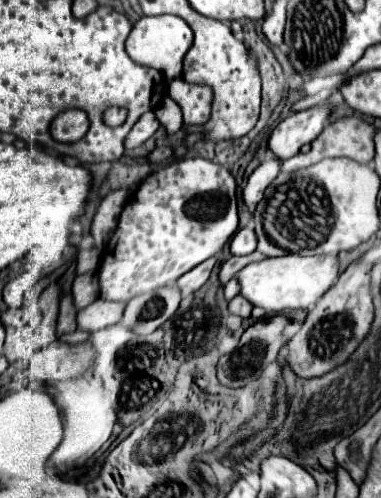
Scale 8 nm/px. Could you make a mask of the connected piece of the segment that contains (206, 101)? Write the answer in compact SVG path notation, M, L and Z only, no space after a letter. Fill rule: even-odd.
M178 77L168 84L168 96L178 102L184 123L202 126L210 120L212 89L206 85L188 84L182 79Z

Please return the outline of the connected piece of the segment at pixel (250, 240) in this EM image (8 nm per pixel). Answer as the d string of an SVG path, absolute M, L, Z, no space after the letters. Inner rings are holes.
M240 228L230 240L230 252L236 256L252 254L256 250L256 234L250 228Z

